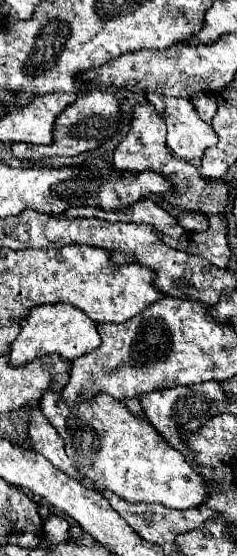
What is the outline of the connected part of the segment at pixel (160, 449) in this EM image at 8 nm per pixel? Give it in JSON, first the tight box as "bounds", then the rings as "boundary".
{"bounds":[39,390,205,510],"boundary":[[[47,390],[39,408],[65,440],[67,456],[93,484],[109,488],[127,502],[159,502],[175,510],[195,508],[205,500],[203,476],[159,436],[153,424],[135,418],[119,400],[101,392],[95,400],[69,406],[61,390]]]}

